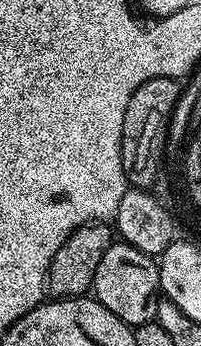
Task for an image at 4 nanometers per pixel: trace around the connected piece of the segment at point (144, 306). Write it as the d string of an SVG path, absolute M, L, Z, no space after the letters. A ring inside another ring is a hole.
M114 240L109 245L95 270L92 296L111 315L115 315L125 325L136 327L154 320L157 315L157 303L162 300L161 266L150 254L131 247L125 241Z

